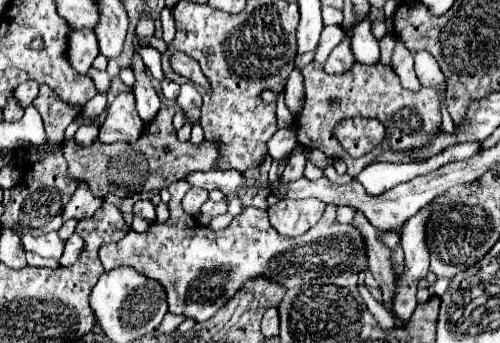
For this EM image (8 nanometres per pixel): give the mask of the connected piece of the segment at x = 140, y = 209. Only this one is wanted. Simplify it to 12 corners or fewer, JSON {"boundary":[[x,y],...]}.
{"boundary":[[137,201],[133,215],[155,223],[155,205],[151,201]]}

